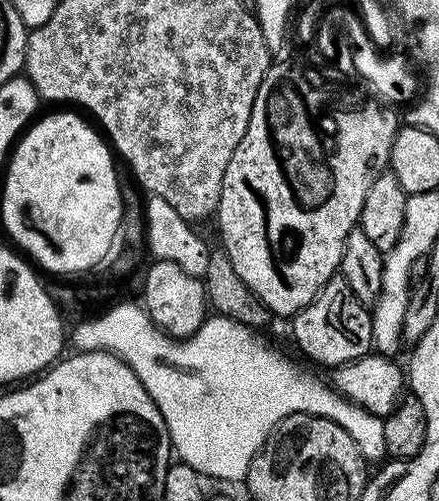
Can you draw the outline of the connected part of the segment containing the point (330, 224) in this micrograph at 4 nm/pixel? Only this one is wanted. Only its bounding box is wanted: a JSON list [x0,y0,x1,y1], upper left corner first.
[216,65,400,317]

